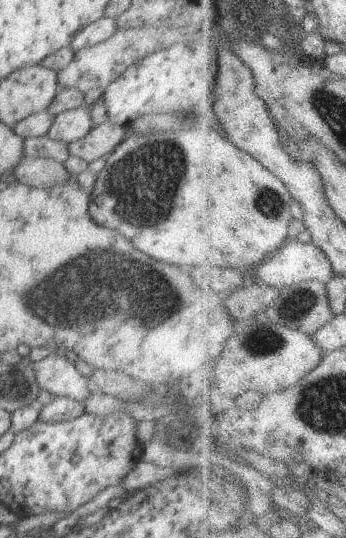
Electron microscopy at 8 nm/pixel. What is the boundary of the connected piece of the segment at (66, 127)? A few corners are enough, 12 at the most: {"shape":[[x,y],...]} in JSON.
{"shape":[[86,104],[59,112],[45,136],[67,144],[92,129]]}

